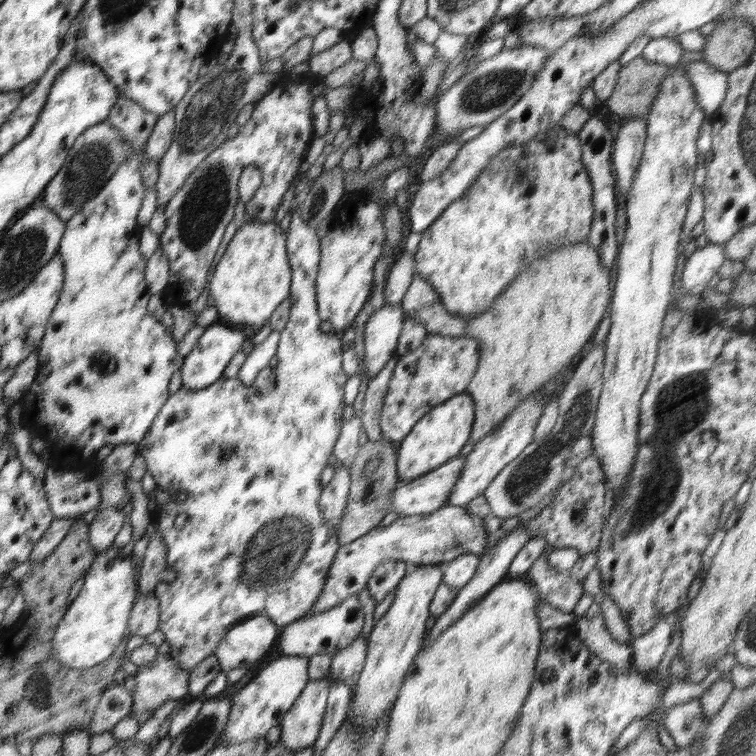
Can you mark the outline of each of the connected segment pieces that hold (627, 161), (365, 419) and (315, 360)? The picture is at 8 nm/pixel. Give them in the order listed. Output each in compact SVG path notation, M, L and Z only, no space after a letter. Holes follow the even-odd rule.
M643 117L623 120L620 132L615 135L612 162L618 188L626 196L642 158L647 138L647 121Z
M392 357L374 378L370 379L365 393L362 408L362 431L366 432L370 442L381 440L383 433L380 428L380 413L382 412L383 402L387 395L389 380L391 379L394 367L398 362L397 358Z
M300 209L292 212L292 221L287 235L287 255L292 269L291 272L291 309L289 320L285 328L280 332L279 344L276 359L273 364L276 375L275 390L270 393L258 394L254 386L244 386L237 377L220 377L214 384L200 390L188 390L184 387L170 395L165 405L159 410L158 416L149 427L144 440L138 444L137 454L144 457L147 473L155 478L157 487L166 492L175 493L180 490L187 490L189 496L185 501L178 502L173 497L172 501L164 506L159 506L155 513L151 513L154 523L159 528L160 536L166 546L166 559L164 564L174 578L160 582L152 590L159 602L160 617L158 618L158 629L165 636L165 641L170 644L170 655L173 661L183 670L190 672L199 662L212 655L220 640L225 637L234 626L237 626L246 619L256 615L266 615L278 628L284 628L292 622L306 617L306 614L314 608L315 602L320 598L320 592L324 590L324 584L328 580L328 570L332 566L332 560L336 558L340 544L338 542L338 528L326 527L326 522L322 518L319 507L319 496L323 486L321 485L321 472L328 466L328 457L332 454L334 445L340 436L340 431L344 420L342 412L344 406L344 385L349 376L342 370L343 352L346 349L341 341L339 333L333 331L325 333L320 329L320 320L317 311L317 298L315 280L321 259L321 248L316 230L308 226L307 222L301 218ZM228 448L234 448L232 455L228 459L222 459L222 454ZM178 514L188 516L186 523L178 528L174 525L174 520Z

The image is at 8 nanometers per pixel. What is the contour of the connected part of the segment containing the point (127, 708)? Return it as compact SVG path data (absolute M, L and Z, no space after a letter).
M119 679L114 684L110 684L100 696L89 726L89 734L110 731L120 720L131 716L132 705L131 692L124 688Z

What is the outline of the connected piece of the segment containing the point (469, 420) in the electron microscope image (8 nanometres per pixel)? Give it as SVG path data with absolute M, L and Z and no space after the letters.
M466 392L450 397L442 404L431 408L428 414L416 421L414 428L396 448L399 480L418 478L458 456L463 446L469 441L474 419L475 402Z

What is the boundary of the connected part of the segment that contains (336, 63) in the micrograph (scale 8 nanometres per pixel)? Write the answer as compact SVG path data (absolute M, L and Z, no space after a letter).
M343 39L330 48L311 56L308 66L314 76L326 77L352 59L351 43L347 39Z

